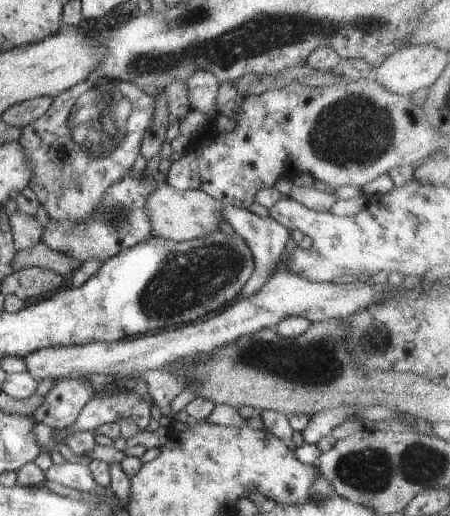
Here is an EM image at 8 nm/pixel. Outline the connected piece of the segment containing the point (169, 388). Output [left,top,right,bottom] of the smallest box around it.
[140,369,186,423]

